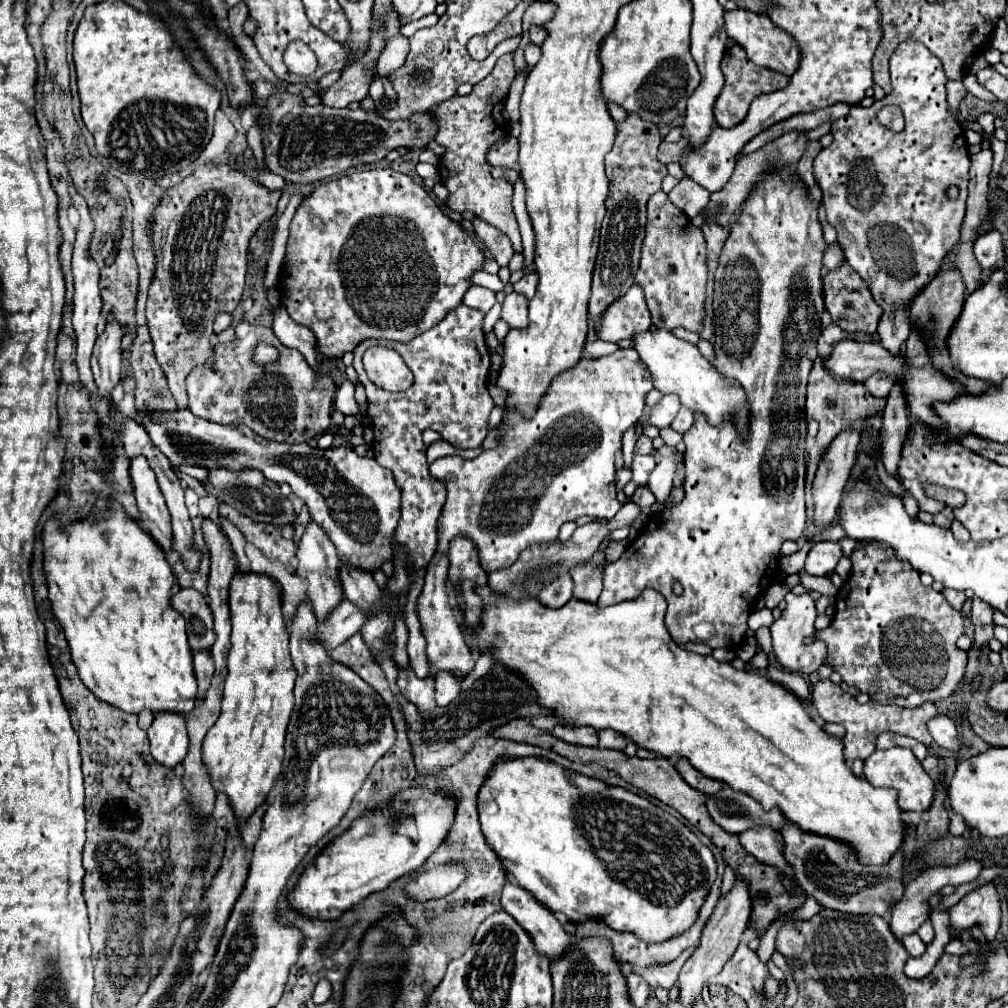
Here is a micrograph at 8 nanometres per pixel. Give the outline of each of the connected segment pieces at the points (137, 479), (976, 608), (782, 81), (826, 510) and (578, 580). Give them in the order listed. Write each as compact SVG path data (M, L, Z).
M136 456L130 460L130 478L134 482L134 494L138 500L138 510L162 530L162 534L172 540L170 536L170 512L164 504L164 496L158 488L156 476L148 466L144 456Z
M974 598L972 602L972 624L974 626L994 626L992 622L992 608L990 604L982 602L980 598Z
M732 44L726 52L726 56L722 58L722 72L724 72L724 78L726 78L726 84L718 96L718 100L714 102L714 118L716 122L722 126L722 128L732 128L736 126L738 122L744 120L746 112L748 112L748 106L750 102L760 96L760 94L766 94L766 92L774 92L774 90L780 90L784 88L790 78L784 76L782 72L774 72L770 68L762 68L762 66L756 66L754 62L748 60L746 52L738 46L738 44Z
M848 426L844 428L826 448L826 452L822 454L820 458L820 464L818 464L818 470L816 470L816 478L812 482L812 496L814 496L814 504L816 504L816 510L814 510L814 526L818 528L826 528L834 522L834 516L836 516L836 508L838 508L838 502L842 498L842 492L844 492L844 486L850 478L850 470L856 462L856 454L858 454L858 444L860 444L860 430Z
M596 552L588 564L574 568L574 598L596 602L602 592L602 568L604 568L604 552Z

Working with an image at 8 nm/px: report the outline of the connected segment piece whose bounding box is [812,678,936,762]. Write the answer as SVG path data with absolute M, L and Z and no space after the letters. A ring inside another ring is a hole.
M828 678L818 680L812 686L812 700L814 700L820 716L826 722L836 722L836 724L842 724L846 728L846 734L844 734L842 742L844 742L844 758L848 762L852 762L856 758L866 760L876 750L876 738L886 730L916 738L926 746L932 744L932 736L928 734L928 728L926 728L926 720L936 716L936 706L932 702L926 702L918 708L900 708L900 710L890 706L890 704L878 704L878 702L860 704L852 694L844 692L840 686L832 684Z

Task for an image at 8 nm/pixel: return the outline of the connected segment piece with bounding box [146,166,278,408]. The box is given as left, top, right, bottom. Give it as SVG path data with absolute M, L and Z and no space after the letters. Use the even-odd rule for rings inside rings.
M204 166L188 176L178 186L164 194L160 206L154 210L152 240L156 252L156 274L150 284L146 320L154 342L156 360L168 380L178 408L186 408L186 376L192 368L206 364L214 358L210 338L214 336L212 324L220 312L232 312L242 296L246 278L246 250L256 228L274 216L276 192L258 186L254 180L240 172L224 172L224 166Z

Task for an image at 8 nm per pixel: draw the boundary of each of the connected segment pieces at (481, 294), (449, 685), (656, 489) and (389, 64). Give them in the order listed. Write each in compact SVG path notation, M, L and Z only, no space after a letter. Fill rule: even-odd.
M470 286L466 296L464 296L466 306L472 306L472 308L482 310L482 312L488 312L494 306L494 302L496 302L494 292L488 288L482 288L482 286Z
M436 672L436 704L446 706L450 704L460 692L462 680L452 672Z
M676 456L672 458L660 458L654 472L650 474L648 480L648 488L652 490L652 494L664 502L670 492L672 492L672 476L674 476L674 468L676 468Z
M401 33L388 38L386 46L378 58L377 74L379 74L379 77L388 78L390 70L400 68L405 63L409 51L409 39Z

